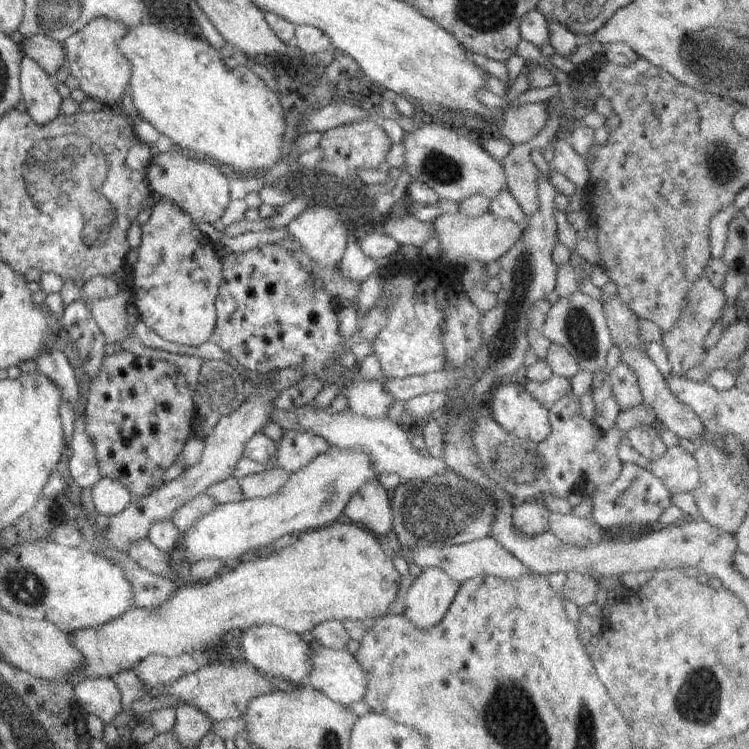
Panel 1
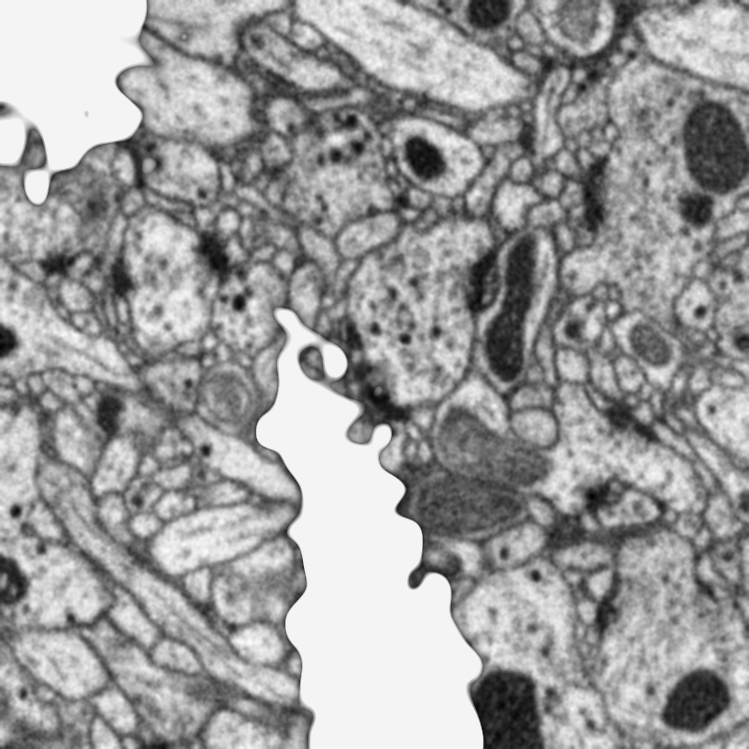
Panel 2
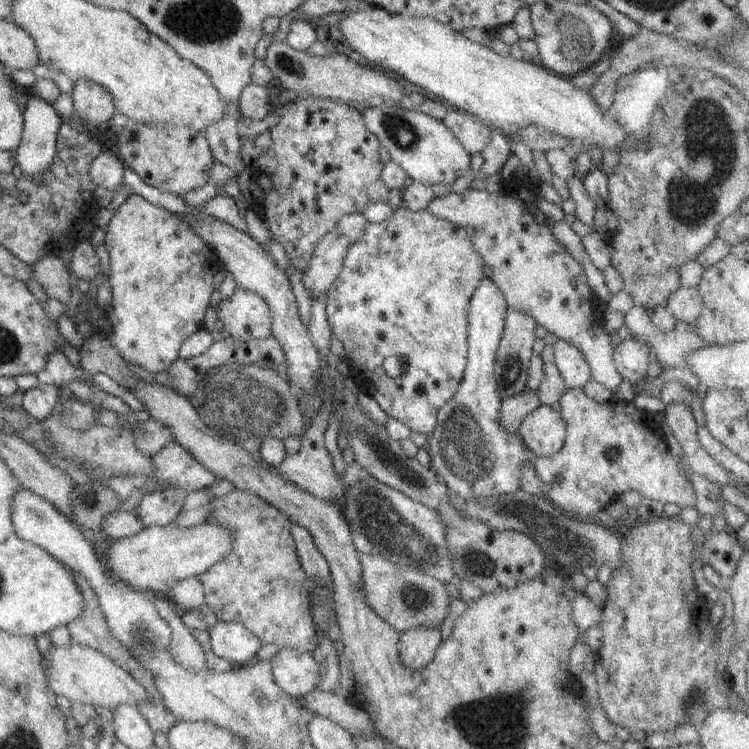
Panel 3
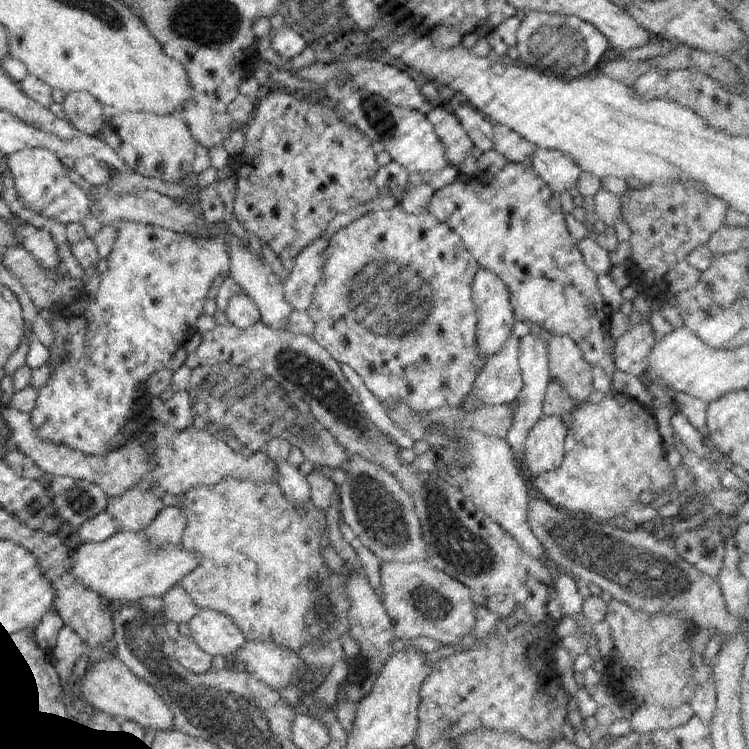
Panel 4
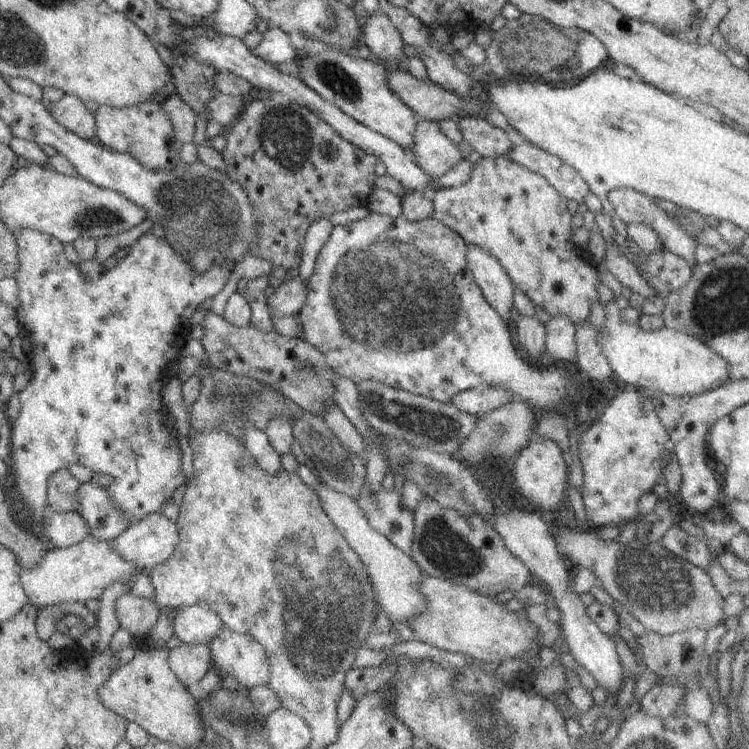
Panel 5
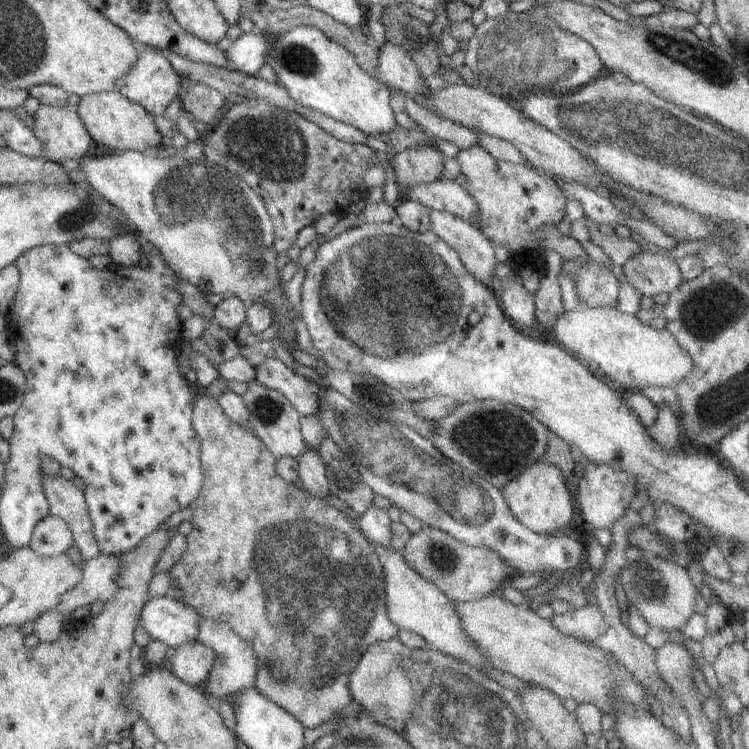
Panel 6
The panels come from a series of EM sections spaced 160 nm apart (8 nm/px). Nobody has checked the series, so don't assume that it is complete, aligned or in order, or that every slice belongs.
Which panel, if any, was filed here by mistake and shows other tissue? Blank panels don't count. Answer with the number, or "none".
none

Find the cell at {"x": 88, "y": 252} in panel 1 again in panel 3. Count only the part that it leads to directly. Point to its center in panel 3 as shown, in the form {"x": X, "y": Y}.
{"x": 56, "y": 212}

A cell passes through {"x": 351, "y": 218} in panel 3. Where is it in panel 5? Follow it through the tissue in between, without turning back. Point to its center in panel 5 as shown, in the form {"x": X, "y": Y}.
{"x": 290, "y": 298}

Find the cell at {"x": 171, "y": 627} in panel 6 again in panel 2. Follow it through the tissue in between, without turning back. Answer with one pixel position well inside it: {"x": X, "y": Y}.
{"x": 258, "y": 643}

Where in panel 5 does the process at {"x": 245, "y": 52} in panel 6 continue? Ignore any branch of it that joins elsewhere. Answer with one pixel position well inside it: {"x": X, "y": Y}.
{"x": 275, "y": 47}

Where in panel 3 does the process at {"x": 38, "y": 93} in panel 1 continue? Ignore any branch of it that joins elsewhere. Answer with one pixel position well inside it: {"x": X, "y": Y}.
{"x": 41, "y": 121}

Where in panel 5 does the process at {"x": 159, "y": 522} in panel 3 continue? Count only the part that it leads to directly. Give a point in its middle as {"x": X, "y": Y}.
{"x": 107, "y": 520}

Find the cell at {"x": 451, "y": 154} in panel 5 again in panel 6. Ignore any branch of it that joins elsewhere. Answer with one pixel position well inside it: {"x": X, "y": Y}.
{"x": 423, "y": 165}

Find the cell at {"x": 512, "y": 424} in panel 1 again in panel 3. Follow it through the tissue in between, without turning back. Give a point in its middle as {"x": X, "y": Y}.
{"x": 544, "y": 431}

